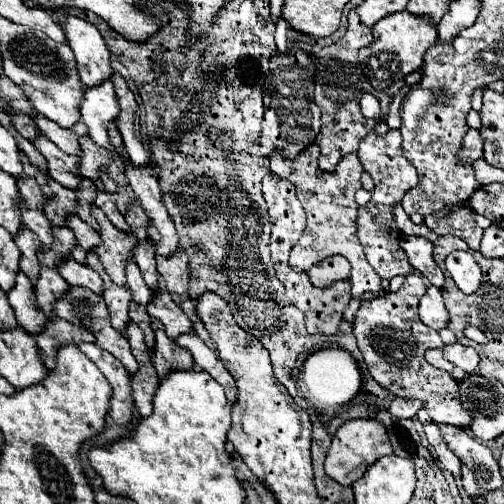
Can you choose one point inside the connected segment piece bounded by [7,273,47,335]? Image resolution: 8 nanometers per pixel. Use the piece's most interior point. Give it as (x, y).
(27, 310)

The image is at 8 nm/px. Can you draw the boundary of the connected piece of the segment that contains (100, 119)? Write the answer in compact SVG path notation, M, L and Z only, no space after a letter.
M111 81L101 83L101 87L85 87L85 99L81 105L81 121L89 127L89 137L99 145L109 149L107 125L117 119L119 103Z

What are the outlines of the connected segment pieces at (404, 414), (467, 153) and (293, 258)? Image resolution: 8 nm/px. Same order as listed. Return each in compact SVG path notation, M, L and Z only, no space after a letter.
M395 397L389 405L389 413L393 417L399 417L399 419L411 419L417 415L417 411L423 407L421 401L417 399L401 399L401 397Z
M475 129L467 131L467 135L463 139L463 147L459 151L459 157L461 157L459 161L463 161L463 165L465 163L475 163L477 159L483 157L483 143L481 143L479 131L475 131Z
M309 145L305 151L301 151L301 155L297 155L297 159L281 159L281 155L269 157L271 173L285 177L289 183L293 183L297 199L301 201L307 213L305 231L289 255L289 265L293 271L307 271L311 265L319 263L321 259L343 255L351 263L349 283L351 283L353 297L359 297L365 291L377 291L381 289L379 275L367 263L355 231L355 219L357 219L357 207L359 207L355 201L355 191L361 187L359 179L363 173L363 165L355 153L349 153L341 159L341 163L337 165L337 171L325 175L325 171L317 167L317 159L319 159L317 145Z

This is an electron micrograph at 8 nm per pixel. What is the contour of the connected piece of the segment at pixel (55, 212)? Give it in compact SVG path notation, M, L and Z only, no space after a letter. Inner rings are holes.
M53 179L49 181L49 187L55 191L55 199L47 199L47 205L45 205L47 219L55 223L57 227L67 227L67 217L77 213L75 209L77 209L79 199L75 191L65 189L59 183L53 183Z

